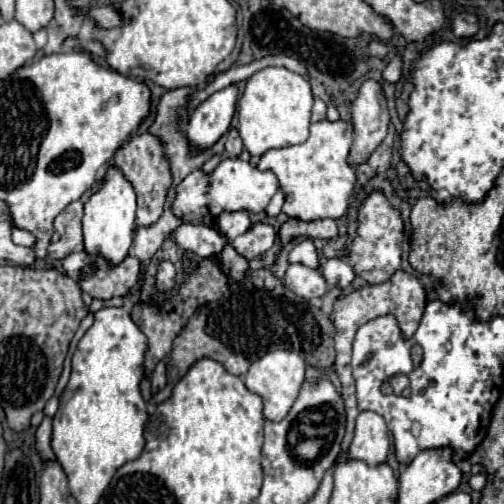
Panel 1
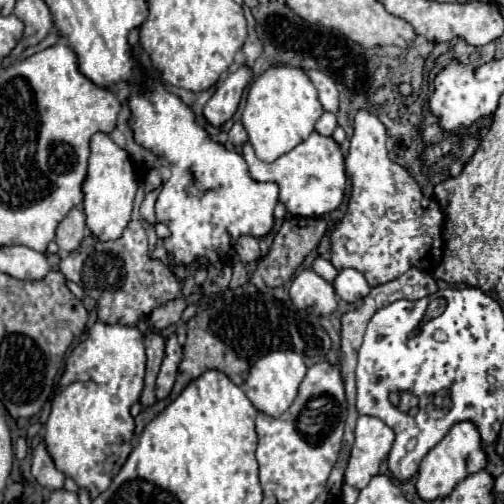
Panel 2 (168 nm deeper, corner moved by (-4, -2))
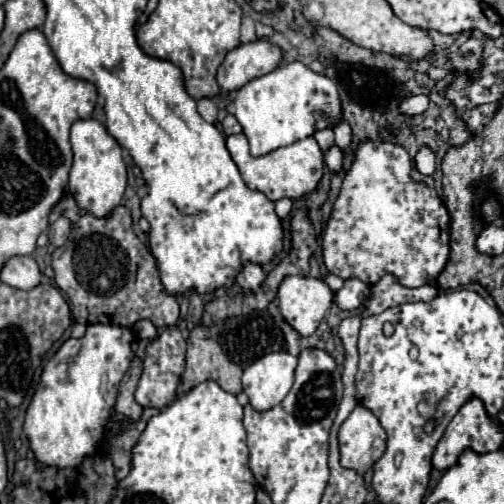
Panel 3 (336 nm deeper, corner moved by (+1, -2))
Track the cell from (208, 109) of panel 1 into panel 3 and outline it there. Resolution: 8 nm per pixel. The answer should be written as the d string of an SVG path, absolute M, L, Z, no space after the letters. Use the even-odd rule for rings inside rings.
M262 38L236 46L236 50L226 54L216 76L222 92L228 94L266 72L272 72L280 64L282 56L282 48Z

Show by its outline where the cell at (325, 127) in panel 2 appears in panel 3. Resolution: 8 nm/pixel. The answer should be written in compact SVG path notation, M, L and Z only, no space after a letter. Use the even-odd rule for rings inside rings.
M320 130L314 134L314 138L316 138L318 146L322 148L322 152L326 152L328 148L334 146L334 132L332 130Z

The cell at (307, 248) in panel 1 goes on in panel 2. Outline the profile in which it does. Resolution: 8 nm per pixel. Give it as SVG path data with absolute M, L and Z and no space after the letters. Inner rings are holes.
M317 256L317 258L313 260L313 270L315 270L319 276L323 276L327 282L333 282L335 276L337 276L337 270L333 268L333 264L331 264L329 260L321 258L321 256Z

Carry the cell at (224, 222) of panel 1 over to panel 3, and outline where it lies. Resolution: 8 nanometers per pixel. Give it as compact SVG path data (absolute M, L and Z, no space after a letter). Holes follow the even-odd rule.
M246 264L236 278L236 284L244 292L256 292L258 284L262 284L264 278L266 278L266 274L262 272L262 268L258 264Z

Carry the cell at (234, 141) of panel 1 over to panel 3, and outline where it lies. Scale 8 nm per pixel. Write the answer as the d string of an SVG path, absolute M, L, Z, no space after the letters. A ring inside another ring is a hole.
M228 114L228 116L222 120L222 130L224 130L226 136L230 136L230 134L240 134L240 132L242 132L242 126L238 124L238 120L236 120L232 114Z

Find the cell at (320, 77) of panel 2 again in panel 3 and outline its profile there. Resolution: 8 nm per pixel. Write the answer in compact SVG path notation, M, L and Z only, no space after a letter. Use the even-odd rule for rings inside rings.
M340 122L336 128L334 128L334 134L336 134L336 146L342 150L342 154L348 152L348 146L352 142L352 130L348 126L348 122Z

